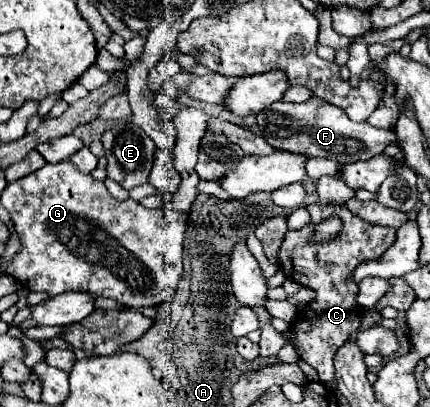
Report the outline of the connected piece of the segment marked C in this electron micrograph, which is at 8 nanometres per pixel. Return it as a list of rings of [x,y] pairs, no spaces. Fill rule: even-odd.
[[[311,203],[307,205],[307,209],[311,211],[313,223],[299,231],[287,231],[279,251],[279,263],[287,279],[293,279],[299,285],[311,287],[315,291],[315,299],[307,305],[307,311],[313,311],[313,313],[299,313],[291,329],[297,337],[299,357],[317,369],[321,383],[337,391],[333,349],[335,345],[343,345],[343,341],[349,339],[349,335],[359,327],[359,317],[361,317],[361,307],[355,303],[355,293],[359,287],[353,281],[347,281],[347,273],[353,271],[355,265],[363,261],[381,257],[389,249],[391,241],[395,241],[395,229],[367,225],[363,219],[359,219],[345,207],[335,209],[335,205]],[[325,215],[339,215],[343,221],[343,229],[333,241],[317,243],[315,239],[311,239],[311,233],[313,233],[313,227],[325,219]]]

